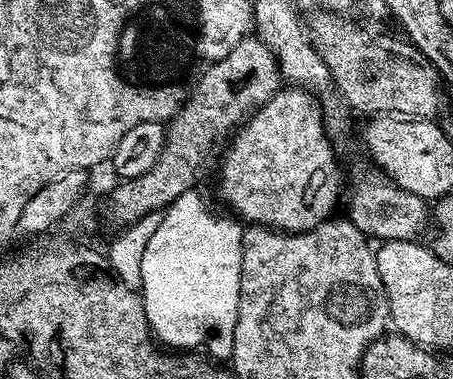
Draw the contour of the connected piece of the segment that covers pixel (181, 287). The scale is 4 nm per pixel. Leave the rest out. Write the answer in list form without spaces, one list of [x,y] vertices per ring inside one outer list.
[[[193,190],[182,194],[182,198],[164,209],[157,230],[150,235],[142,252],[138,291],[144,299],[144,313],[151,335],[161,345],[172,350],[203,350],[213,361],[224,362],[231,357],[234,326],[238,322],[244,228],[241,221],[231,215],[219,216],[211,212],[198,193]]]

